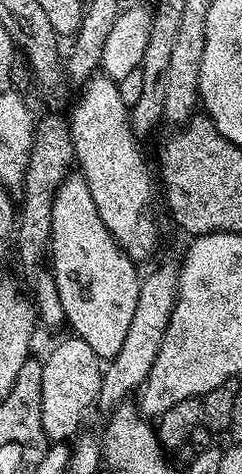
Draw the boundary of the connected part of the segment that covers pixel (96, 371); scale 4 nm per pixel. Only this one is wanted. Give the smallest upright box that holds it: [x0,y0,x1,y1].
[40,336,104,443]

